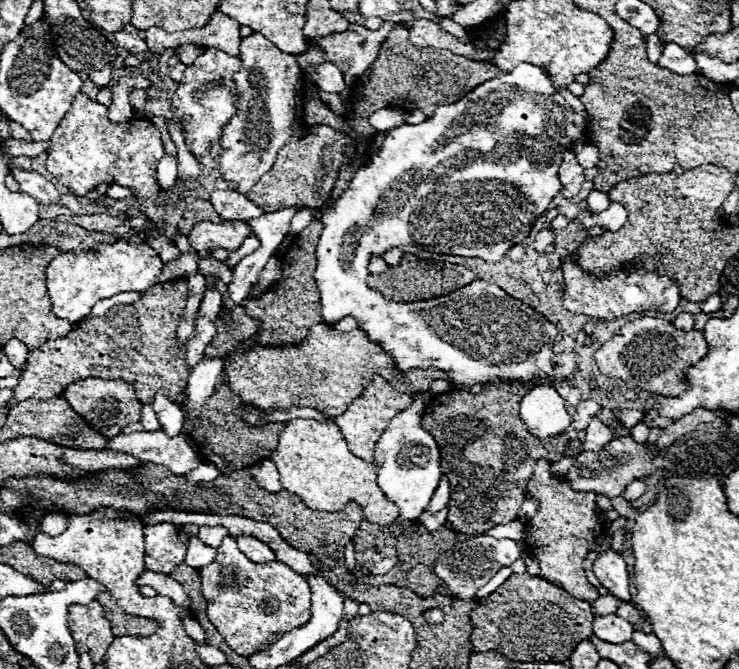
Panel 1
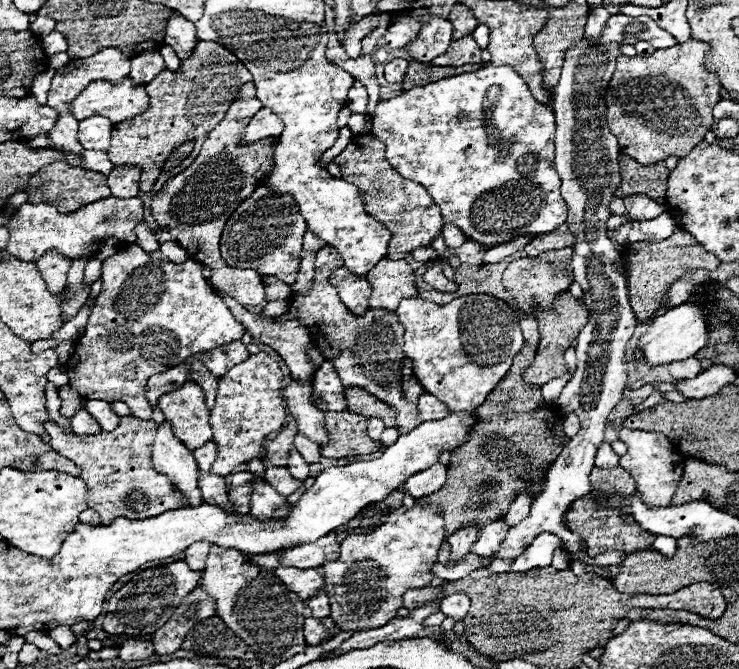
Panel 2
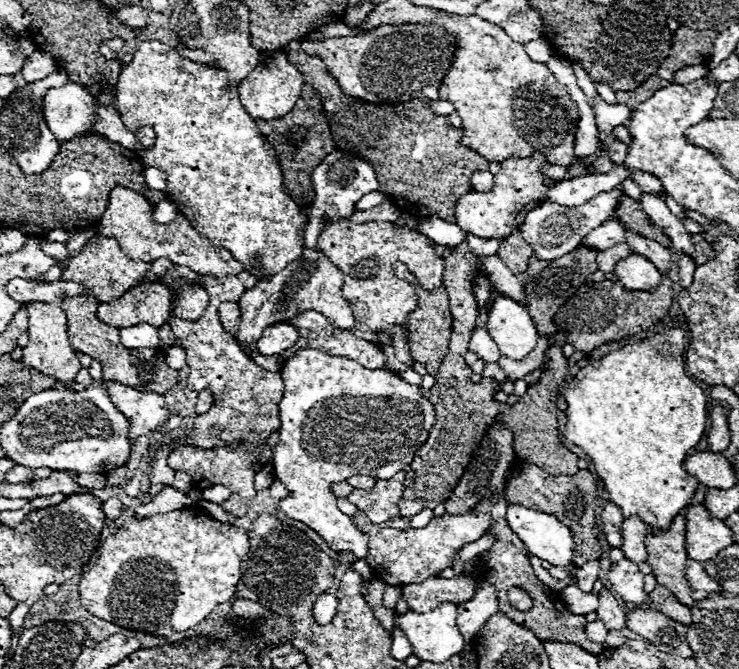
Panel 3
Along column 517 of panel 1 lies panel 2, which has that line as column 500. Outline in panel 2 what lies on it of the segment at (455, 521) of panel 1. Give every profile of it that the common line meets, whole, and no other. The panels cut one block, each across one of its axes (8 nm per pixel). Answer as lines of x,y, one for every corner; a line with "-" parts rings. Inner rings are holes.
524,316
520,328
524,334
522,350
514,356
512,368
504,380
494,388
486,402
476,408
476,424
472,426
468,440
452,452
452,458
458,456
458,466
448,466
448,480
438,492
416,500
422,506
440,508
446,538
460,528
486,528
488,524
498,522
506,516
510,504
522,490
532,490
532,496
536,498
544,484
540,468
554,462
562,452
562,446
570,440
562,430
564,412
558,406
544,402
538,386
530,386
522,380
524,370
536,356
540,336
536,318

